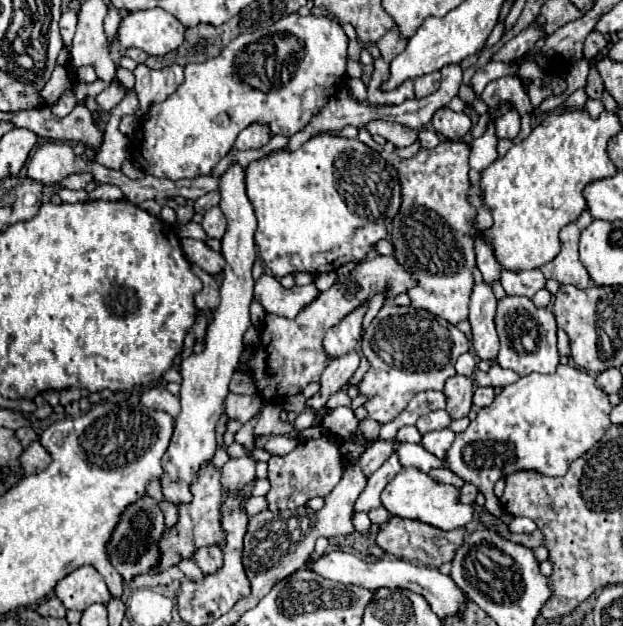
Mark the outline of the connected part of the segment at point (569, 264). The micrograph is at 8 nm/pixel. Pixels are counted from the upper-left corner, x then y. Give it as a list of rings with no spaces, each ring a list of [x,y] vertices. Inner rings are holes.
[[[574,222],[560,230],[560,254],[540,268],[546,278],[554,278],[560,284],[572,284],[576,288],[590,286],[590,276],[578,258],[578,240],[580,228]]]

